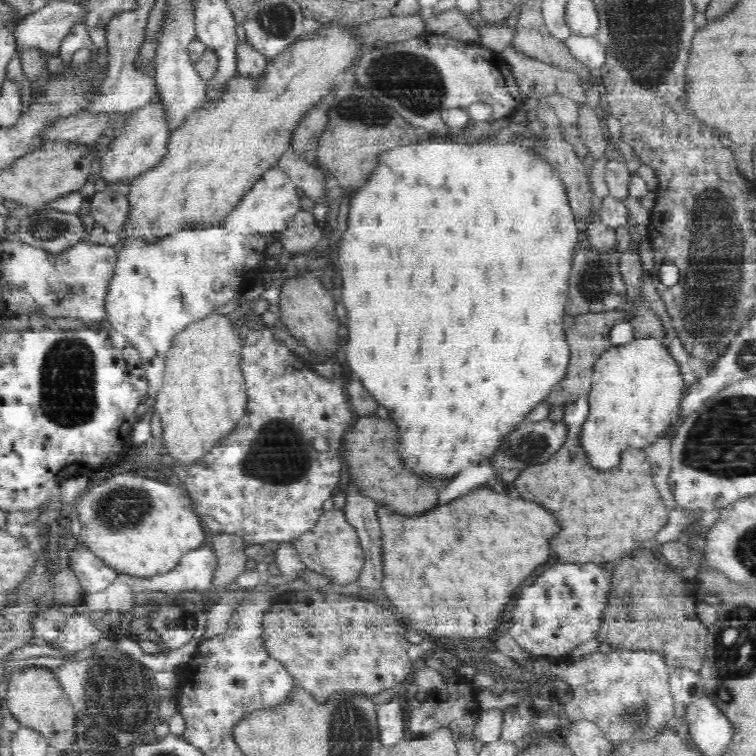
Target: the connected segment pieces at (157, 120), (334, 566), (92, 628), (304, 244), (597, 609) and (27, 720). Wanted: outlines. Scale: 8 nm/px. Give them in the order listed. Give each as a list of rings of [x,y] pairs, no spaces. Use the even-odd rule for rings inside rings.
[[[159,102],[136,109],[122,131],[118,132],[109,144],[107,155],[101,158],[100,178],[106,182],[106,186],[132,182],[137,176],[158,164],[166,152],[169,135]]]
[[[332,508],[324,511],[314,529],[302,533],[291,540],[299,557],[306,563],[308,570],[328,579],[334,584],[350,584],[354,582],[365,565],[364,551],[355,529],[346,519],[343,509]]]
[[[80,612],[73,617],[67,618],[58,636],[54,640],[46,640],[48,646],[60,648],[66,654],[76,654],[86,647],[90,647],[102,638],[103,631],[96,627],[96,623]]]
[[[300,209],[280,232],[279,241],[290,254],[306,253],[322,238],[324,226],[316,222],[310,210]]]
[[[560,563],[546,569],[531,585],[524,587],[509,614],[509,636],[529,653],[550,660],[568,654],[580,643],[594,638],[602,608],[607,602],[611,571],[594,563]]]
[[[32,666],[13,673],[9,680],[5,701],[15,723],[40,732],[54,751],[65,751],[74,747],[77,740],[77,716],[74,704],[52,670],[46,667]]]

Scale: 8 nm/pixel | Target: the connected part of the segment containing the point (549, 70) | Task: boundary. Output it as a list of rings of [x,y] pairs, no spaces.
[[[511,45],[495,55],[496,59],[517,77],[517,83],[524,88],[527,98],[540,99],[544,94],[559,92],[574,103],[585,100],[585,90],[580,85],[576,73],[550,66]]]

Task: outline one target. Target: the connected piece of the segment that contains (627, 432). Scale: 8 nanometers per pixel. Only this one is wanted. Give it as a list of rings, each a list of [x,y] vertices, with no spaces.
[[[647,338],[610,347],[595,362],[593,376],[587,416],[575,434],[592,468],[610,470],[621,464],[626,448],[644,448],[662,436],[683,398],[682,375],[666,347]]]

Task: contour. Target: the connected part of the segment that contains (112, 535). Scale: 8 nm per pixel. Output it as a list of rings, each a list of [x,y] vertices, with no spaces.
[[[130,470],[123,471],[120,474],[115,472],[102,482],[92,482],[88,486],[87,492],[84,492],[82,496],[76,499],[75,508],[78,512],[78,518],[80,519],[81,528],[77,531],[78,538],[83,540],[83,543],[90,547],[96,554],[108,565],[117,570],[119,573],[128,574],[130,576],[138,577],[151,577],[161,575],[162,573],[172,570],[179,562],[182,556],[188,551],[200,548],[206,540],[206,532],[204,532],[204,525],[202,525],[201,518],[198,517],[195,502],[190,498],[183,486],[173,484],[172,482],[166,484],[166,482],[160,482],[160,480],[154,480],[154,478],[142,478],[138,474],[134,474]]]

